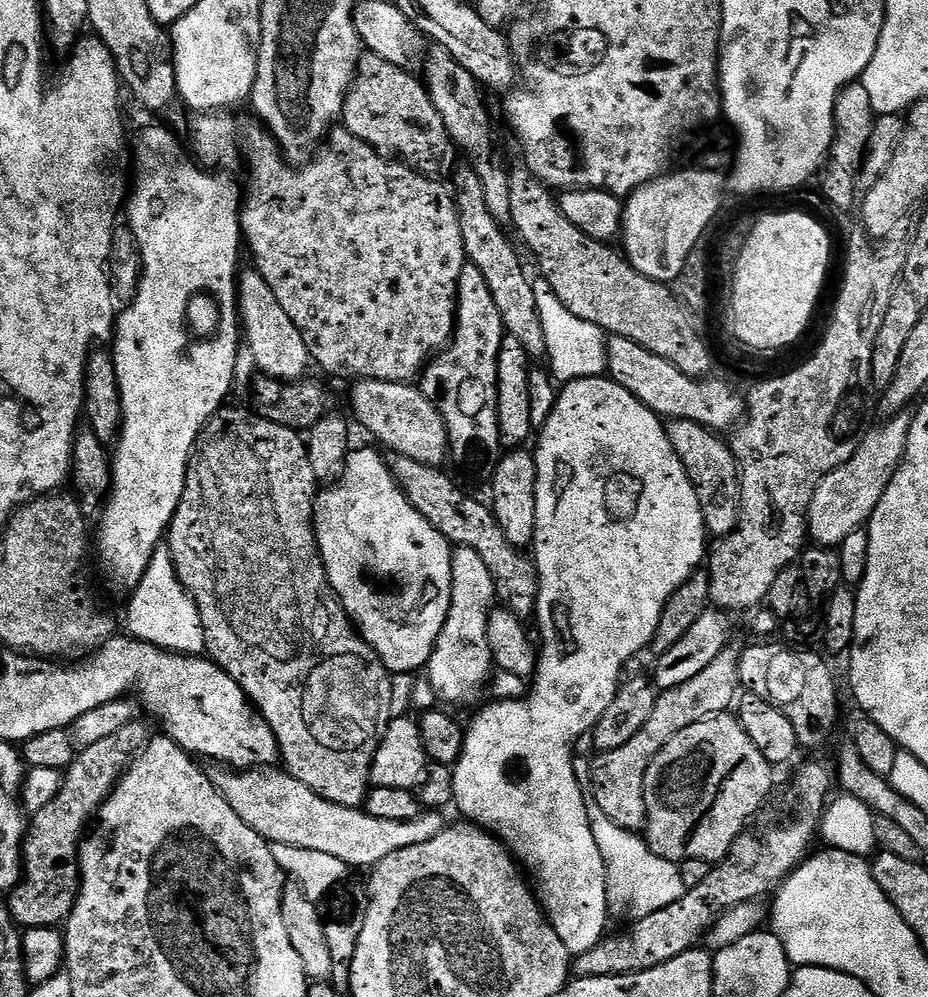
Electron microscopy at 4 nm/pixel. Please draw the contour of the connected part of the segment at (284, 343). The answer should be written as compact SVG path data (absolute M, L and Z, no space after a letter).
M255 270L241 271L236 286L236 307L242 329L242 340L250 348L257 359L258 369L263 375L274 380L300 382L305 379L304 371L310 368L310 357L306 342L302 342L302 334L298 334L298 326L290 322L290 314L282 310L274 290Z

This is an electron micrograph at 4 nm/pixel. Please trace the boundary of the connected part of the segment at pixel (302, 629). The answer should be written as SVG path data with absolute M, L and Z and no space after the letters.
M225 406L219 412L215 412L200 431L200 437L196 439L196 446L192 450L192 457L188 459L186 486L182 490L178 510L171 524L168 525L166 545L172 554L177 577L192 596L198 614L201 615L207 655L213 664L217 664L223 672L230 674L230 678L234 678L234 682L238 682L241 690L248 695L252 707L268 723L270 730L274 730L274 738L280 747L279 763L283 771L298 782L302 782L302 786L310 786L314 794L338 806L360 808L367 800L370 791L374 754L386 734L386 726L394 718L393 677L384 663L377 658L375 650L356 631L347 610L340 605L336 598L336 591L328 581L320 557L320 547L316 545L316 525L312 523L312 513L318 495L318 481L314 474L314 466L310 466L305 437L295 428L278 426L278 422L264 420L251 411L248 412Z

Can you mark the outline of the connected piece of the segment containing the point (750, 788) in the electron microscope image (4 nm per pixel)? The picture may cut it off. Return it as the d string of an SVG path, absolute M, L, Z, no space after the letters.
M721 714L686 726L682 734L674 734L658 750L650 770L646 770L649 850L679 865L686 860L701 860L712 866L729 859L728 851L743 834L748 819L759 814L772 792L772 772L773 765L750 742L750 734L742 730L735 715Z

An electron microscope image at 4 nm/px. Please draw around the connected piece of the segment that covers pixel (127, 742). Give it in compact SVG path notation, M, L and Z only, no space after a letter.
M133 722L122 726L122 730L109 734L104 741L79 749L72 765L63 773L64 781L54 802L50 802L50 806L42 806L42 810L31 817L24 838L23 867L26 875L6 900L13 920L21 929L63 925L74 910L76 895L80 892L82 837L108 795L115 790L128 765L144 747L146 740L145 737L140 737L138 725L139 723Z

